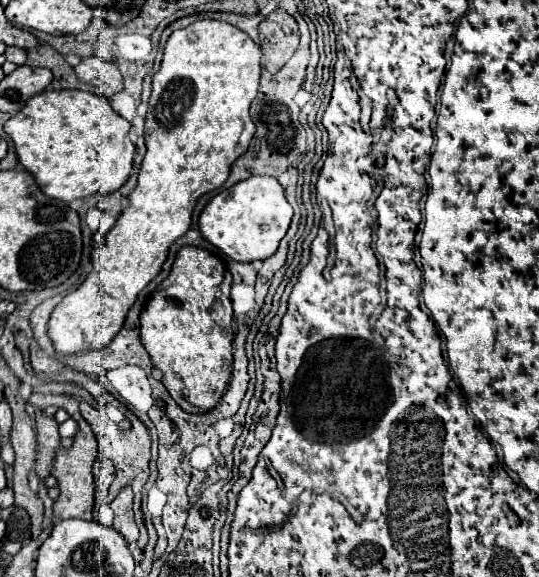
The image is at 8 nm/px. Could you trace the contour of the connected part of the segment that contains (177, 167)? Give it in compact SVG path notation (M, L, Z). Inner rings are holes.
M199 20L169 36L161 68L153 74L153 92L145 118L145 158L139 170L139 182L129 194L129 206L119 214L115 226L93 252L93 272L83 284L69 292L51 312L47 334L59 354L93 352L109 346L121 330L137 294L161 272L169 246L191 226L191 214L197 200L219 188L231 170L231 164L249 148L255 124L249 116L249 104L257 96L261 72L261 50L239 28L219 20Z

